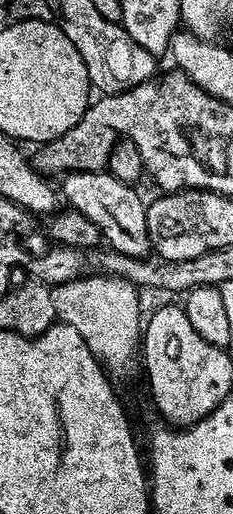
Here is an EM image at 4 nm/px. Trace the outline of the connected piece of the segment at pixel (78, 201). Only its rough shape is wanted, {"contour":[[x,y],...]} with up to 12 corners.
{"contour":[[111,172],[69,173],[62,197],[122,253],[147,258],[145,202]]}

